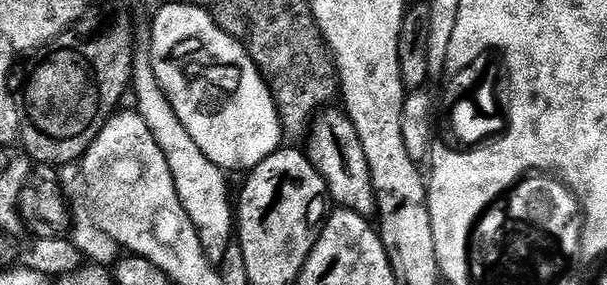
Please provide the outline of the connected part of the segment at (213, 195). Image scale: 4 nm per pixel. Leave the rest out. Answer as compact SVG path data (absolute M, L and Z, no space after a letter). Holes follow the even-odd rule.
M162 94L159 95L141 96L137 105L138 110L147 119L158 142L167 143L165 151L171 151L168 163L176 173L177 189L180 190L184 207L198 224L204 245L210 254L219 257L226 253L231 241L233 243L233 193L231 197L231 191L227 188L226 177L228 176L224 168L217 166L199 146L197 140L188 133L186 127L183 126L182 119L175 114L170 102ZM163 127L175 127L175 131L163 131Z

